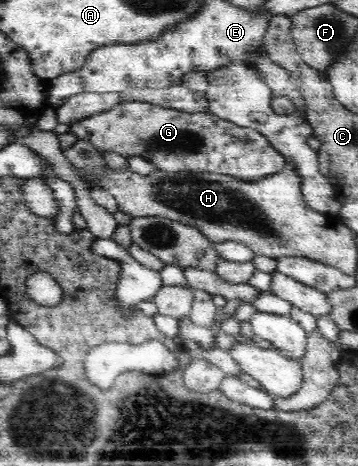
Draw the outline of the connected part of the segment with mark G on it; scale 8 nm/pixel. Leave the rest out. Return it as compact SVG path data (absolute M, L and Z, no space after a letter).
M124 100L108 111L70 124L69 131L76 136L76 139L88 140L100 153L114 152L126 159L132 156L142 156L154 164L154 169L158 168L166 173L196 170L226 174L243 180L257 180L282 171L286 165L286 158L275 150L268 142L268 138L260 132L220 119L210 111L190 113L154 105L150 102Z

